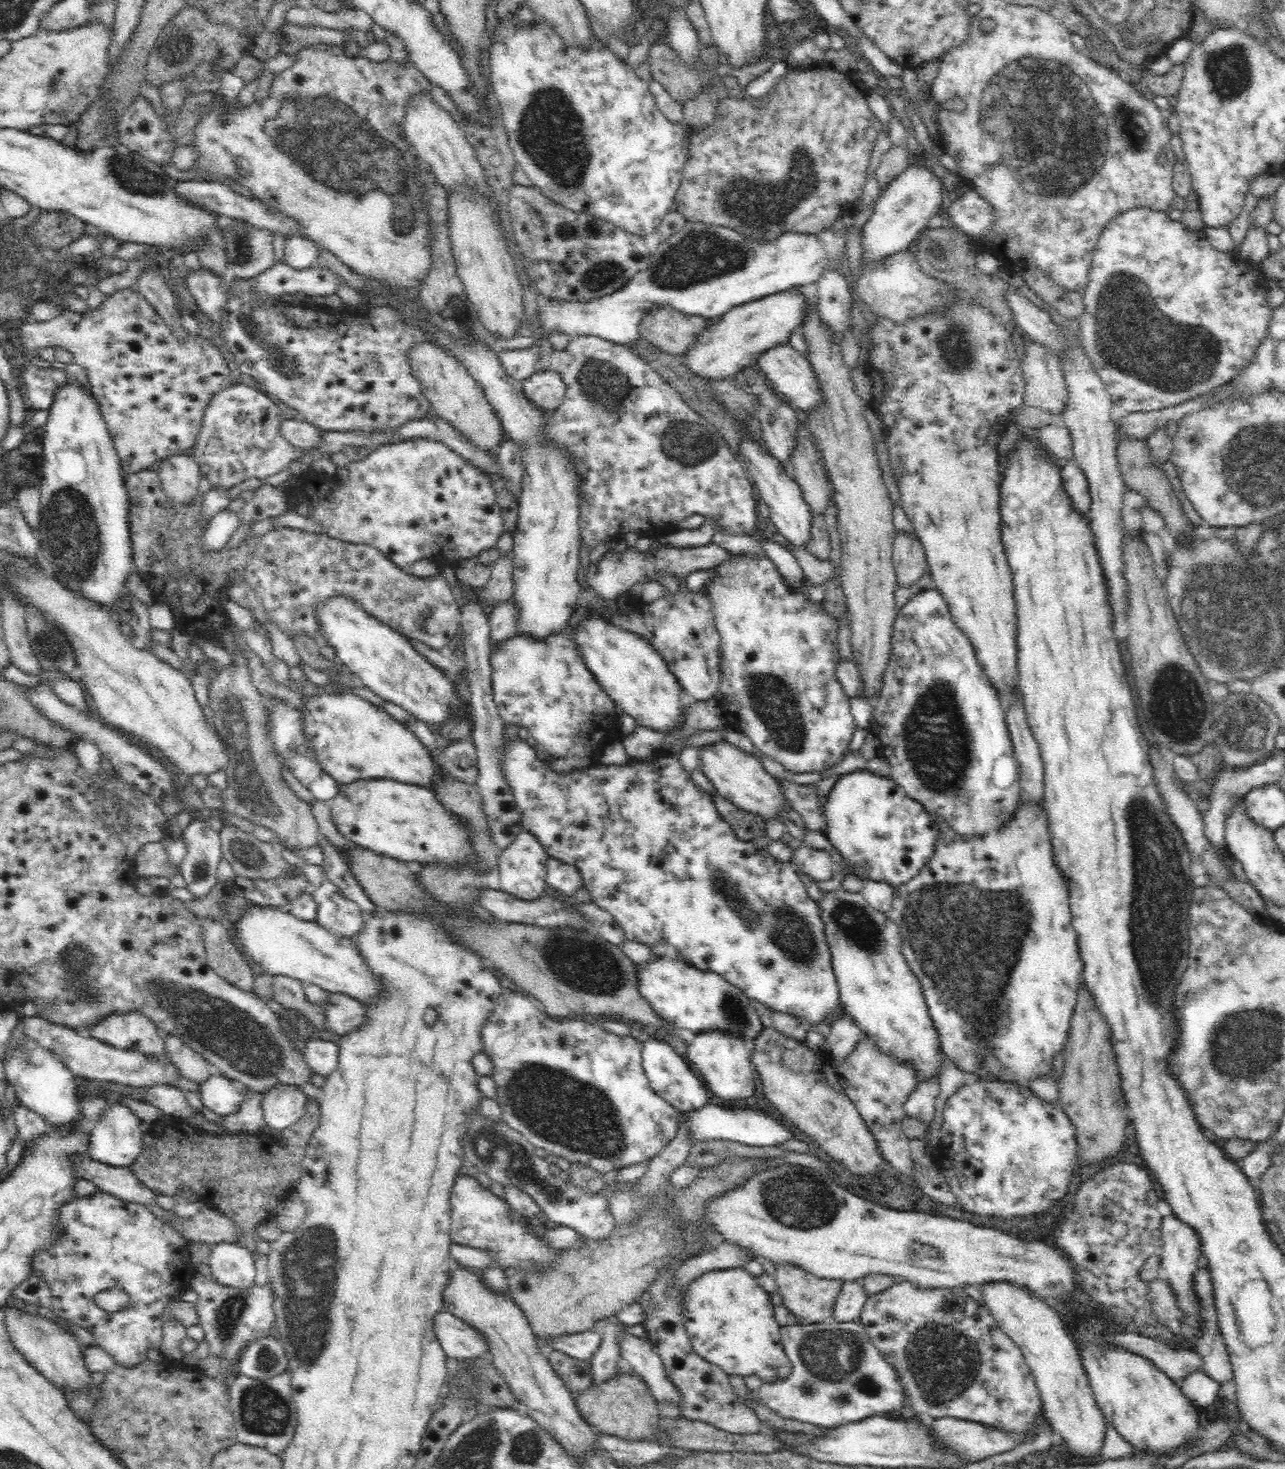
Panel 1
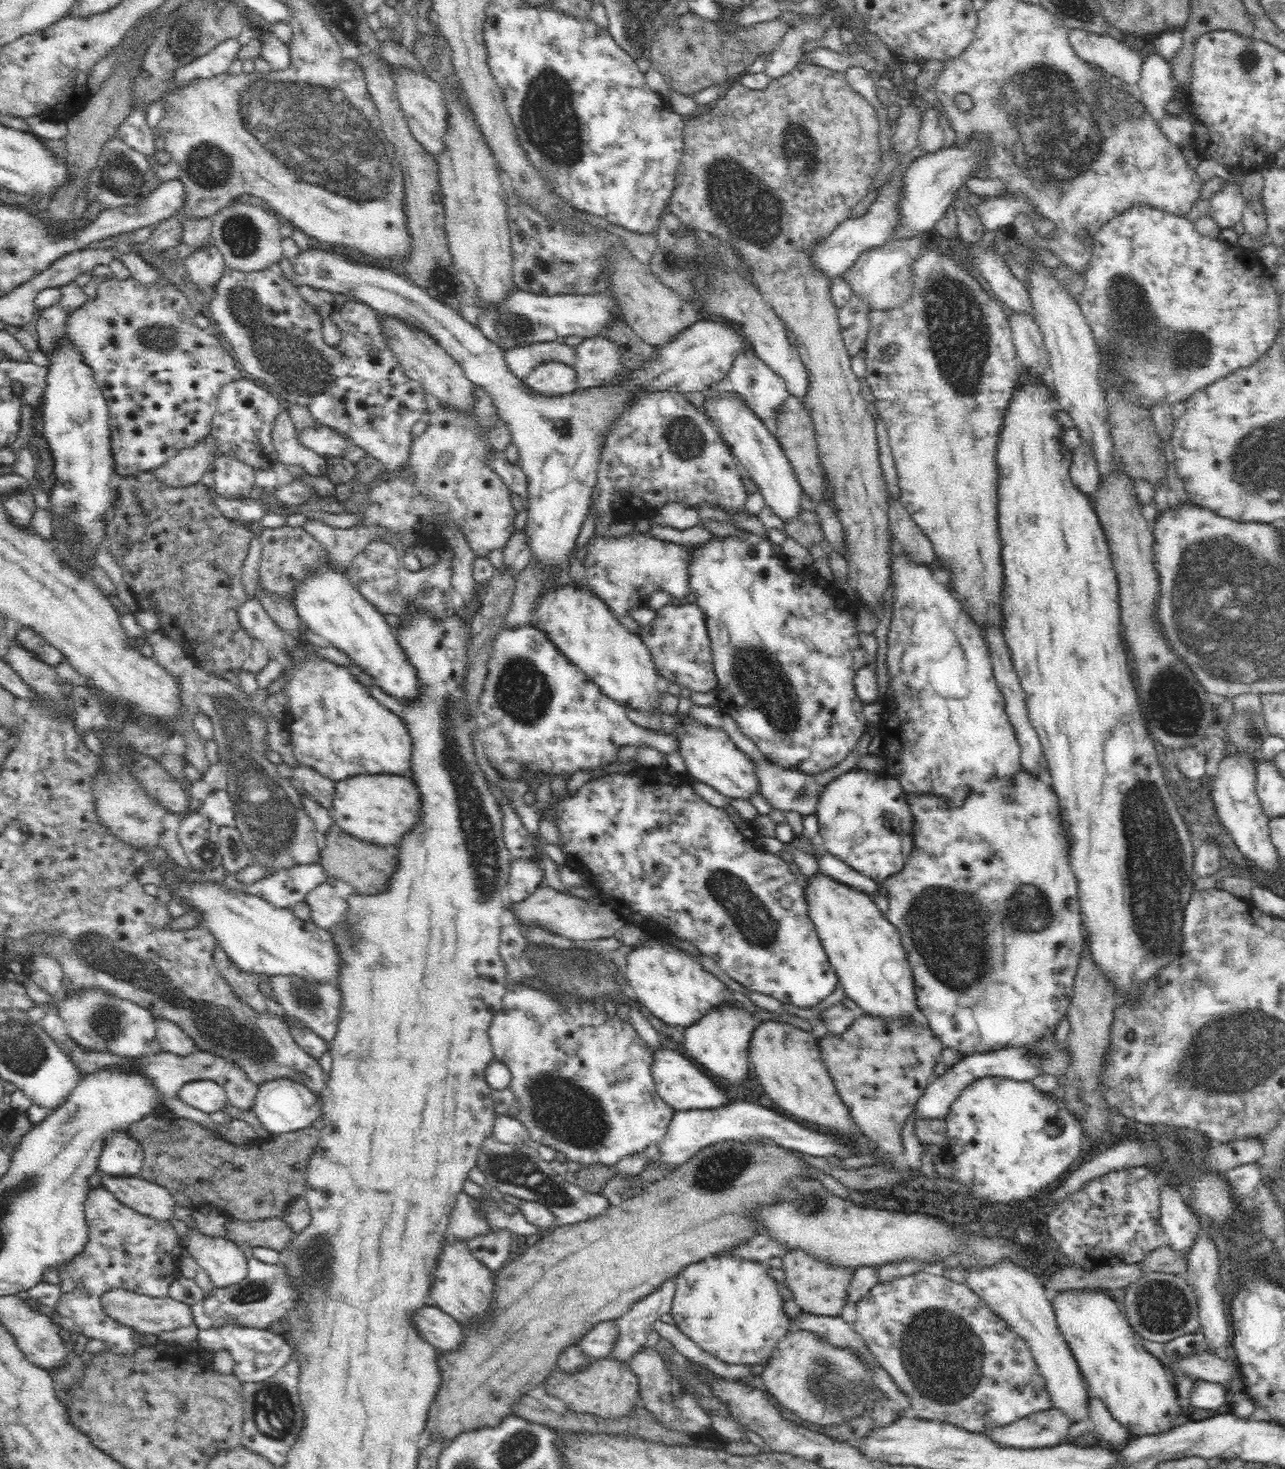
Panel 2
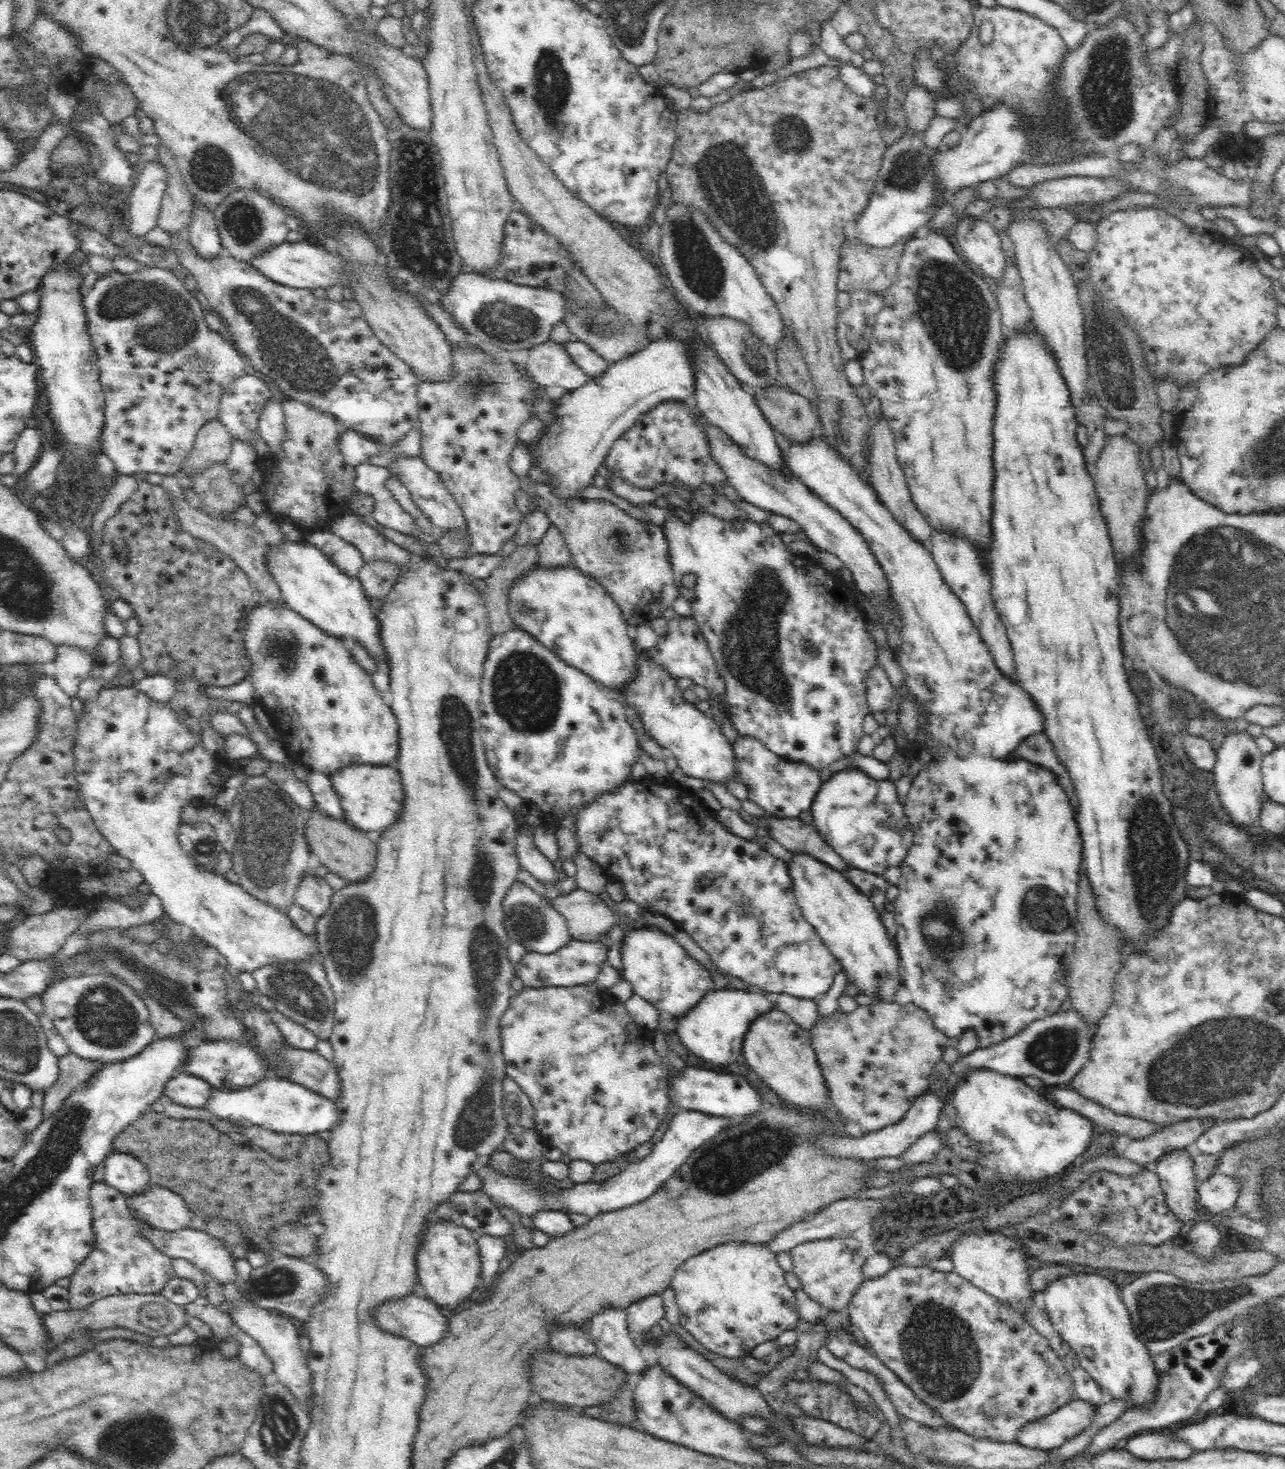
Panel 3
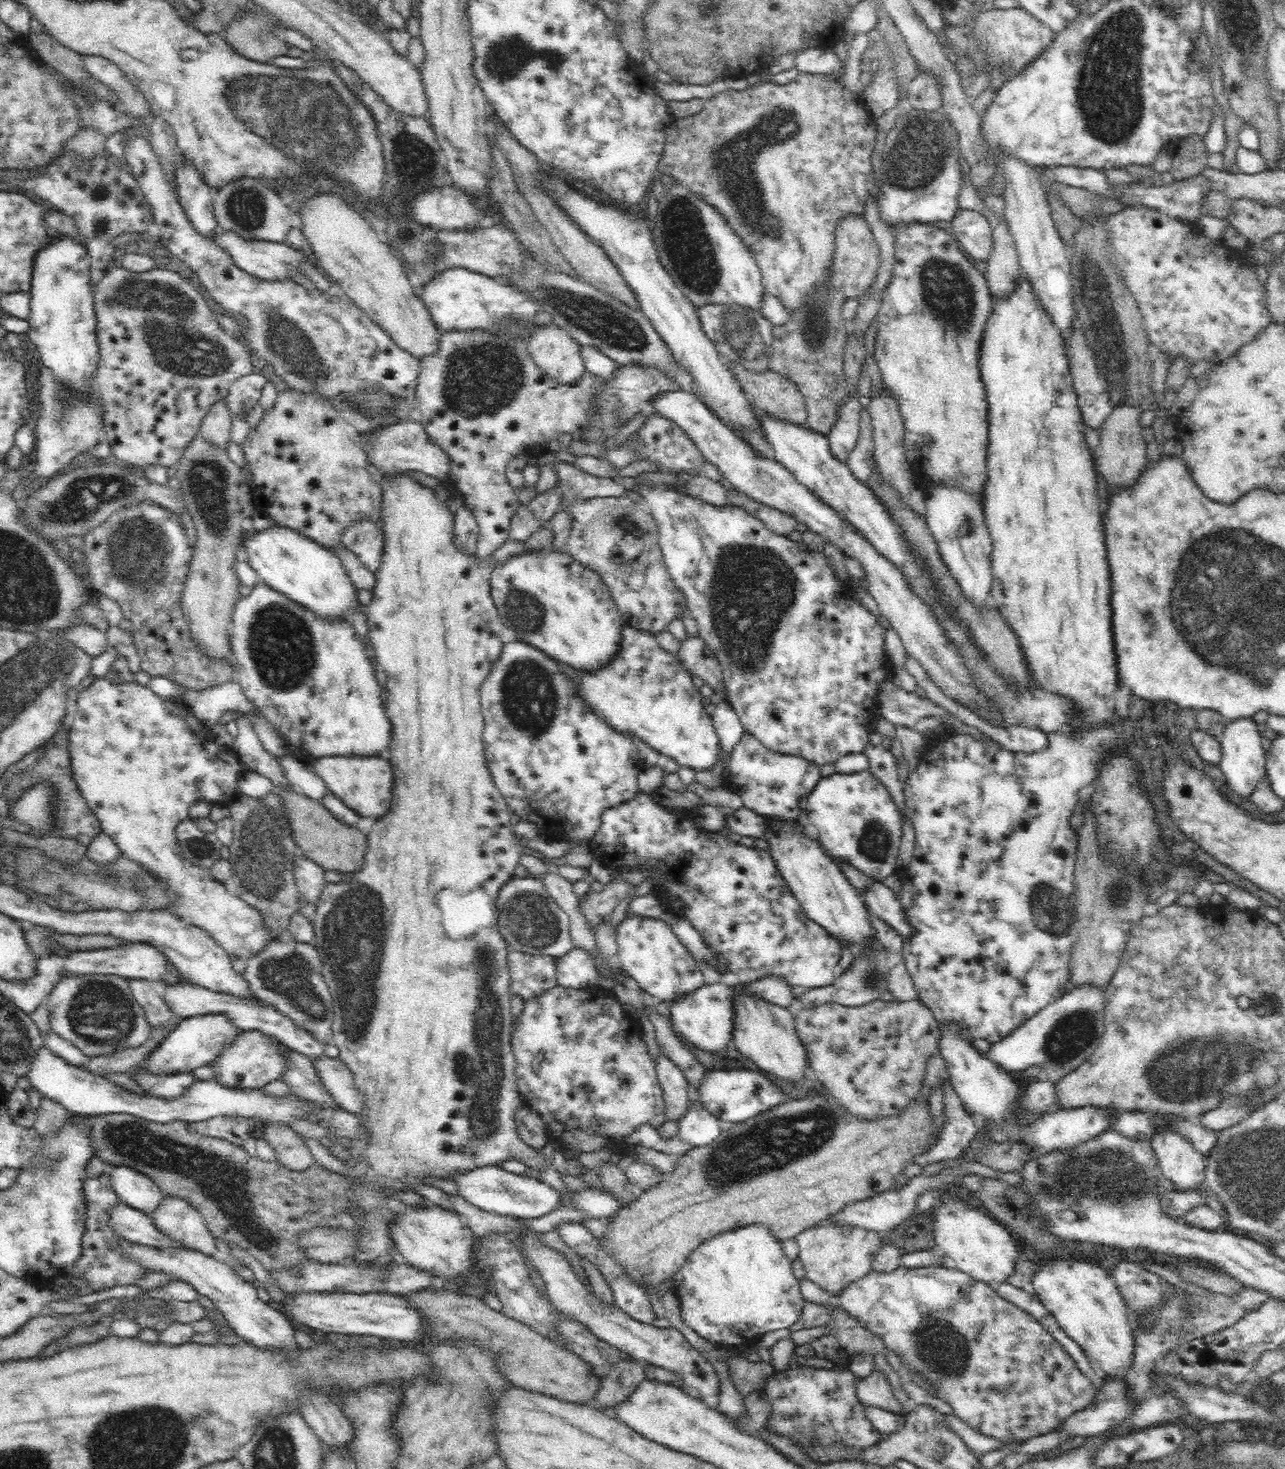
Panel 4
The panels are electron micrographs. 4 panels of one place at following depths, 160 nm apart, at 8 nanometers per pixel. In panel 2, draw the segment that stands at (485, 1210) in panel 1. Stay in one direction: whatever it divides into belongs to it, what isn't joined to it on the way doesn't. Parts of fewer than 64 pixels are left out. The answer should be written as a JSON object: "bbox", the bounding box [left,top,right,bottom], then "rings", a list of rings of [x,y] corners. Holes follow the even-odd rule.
{"bbox":[445,1191,488,1240],"rings":[[[462,1191],[456,1200],[456,1205],[451,1211],[449,1222],[446,1226],[445,1236],[452,1238],[464,1238],[466,1240],[488,1232],[488,1225],[485,1220],[477,1216],[475,1202],[472,1197]]]}

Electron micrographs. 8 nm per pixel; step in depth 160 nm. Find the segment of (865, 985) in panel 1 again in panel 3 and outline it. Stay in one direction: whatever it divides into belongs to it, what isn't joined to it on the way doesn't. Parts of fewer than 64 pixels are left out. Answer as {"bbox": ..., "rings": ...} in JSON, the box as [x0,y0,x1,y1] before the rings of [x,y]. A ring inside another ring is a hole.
{"bbox":[786,850,902,1000],"rings":[[[792,850],[791,853],[786,871],[804,918],[839,958],[841,968],[847,971],[850,981],[860,987],[862,993],[878,995],[881,1000],[892,994],[902,978],[898,971],[897,946],[887,936],[882,915],[848,876],[809,852]]]}

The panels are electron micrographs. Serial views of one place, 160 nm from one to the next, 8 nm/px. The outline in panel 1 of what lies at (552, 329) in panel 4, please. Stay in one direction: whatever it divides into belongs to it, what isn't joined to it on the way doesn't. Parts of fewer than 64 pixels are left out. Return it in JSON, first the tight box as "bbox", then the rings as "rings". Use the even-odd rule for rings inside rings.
{"bbox":[523,364,567,412],"rings":[[[555,364],[546,370],[538,369],[525,378],[523,387],[530,400],[549,412],[554,412],[562,404],[567,391],[567,384]]]}

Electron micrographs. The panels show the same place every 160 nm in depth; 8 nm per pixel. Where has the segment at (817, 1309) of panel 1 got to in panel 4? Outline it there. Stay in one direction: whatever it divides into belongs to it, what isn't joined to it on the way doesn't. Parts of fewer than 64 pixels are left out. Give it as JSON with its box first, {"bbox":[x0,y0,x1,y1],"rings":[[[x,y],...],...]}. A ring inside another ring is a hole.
{"bbox":[794,1218,882,1294],"rings":[[[836,1218],[810,1226],[794,1239],[799,1245],[798,1257],[805,1268],[806,1278],[829,1294],[842,1291],[853,1281],[868,1274],[873,1269],[875,1254],[882,1246],[882,1238],[875,1230],[868,1230],[857,1224],[840,1223]]]}

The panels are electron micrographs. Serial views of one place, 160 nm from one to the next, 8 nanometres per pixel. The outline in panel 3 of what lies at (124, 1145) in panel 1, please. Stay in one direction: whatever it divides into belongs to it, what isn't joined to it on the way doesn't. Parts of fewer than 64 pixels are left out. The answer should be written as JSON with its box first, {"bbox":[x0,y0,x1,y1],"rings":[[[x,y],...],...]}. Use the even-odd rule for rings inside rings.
{"bbox":[103,1153,152,1200],"rings":[[[114,1153],[107,1156],[103,1181],[120,1191],[127,1200],[146,1194],[152,1188],[150,1180],[148,1170],[132,1156]]]}

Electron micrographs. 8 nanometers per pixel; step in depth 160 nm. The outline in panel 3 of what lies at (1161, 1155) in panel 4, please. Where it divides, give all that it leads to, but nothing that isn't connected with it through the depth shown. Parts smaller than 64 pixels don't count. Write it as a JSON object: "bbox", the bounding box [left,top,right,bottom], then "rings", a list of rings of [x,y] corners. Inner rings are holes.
{"bbox":[1151,1147,1199,1223],"rings":[[[1182,1147],[1169,1149],[1151,1168],[1160,1178],[1168,1207],[1178,1213],[1184,1223],[1196,1220],[1199,1217],[1195,1207],[1199,1184],[1194,1151]]]}

